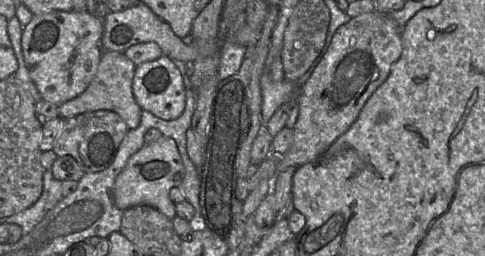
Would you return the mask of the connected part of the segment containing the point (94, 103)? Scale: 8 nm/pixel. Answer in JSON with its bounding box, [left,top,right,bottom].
[58,51,142,129]

